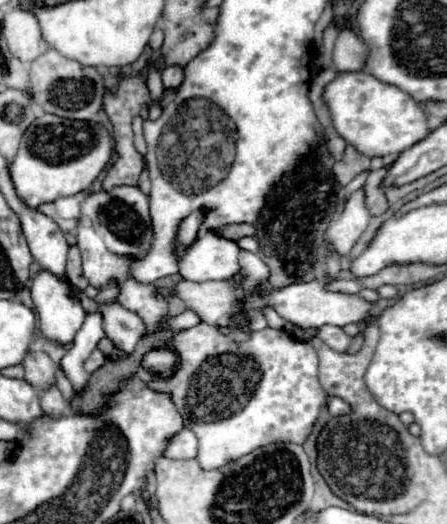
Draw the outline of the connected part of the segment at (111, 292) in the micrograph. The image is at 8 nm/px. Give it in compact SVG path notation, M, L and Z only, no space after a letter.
M110 284L110 286L106 286L106 288L102 288L102 290L98 292L96 302L98 302L98 304L110 304L110 302L114 302L116 296L118 296L118 286L116 286L116 284Z

